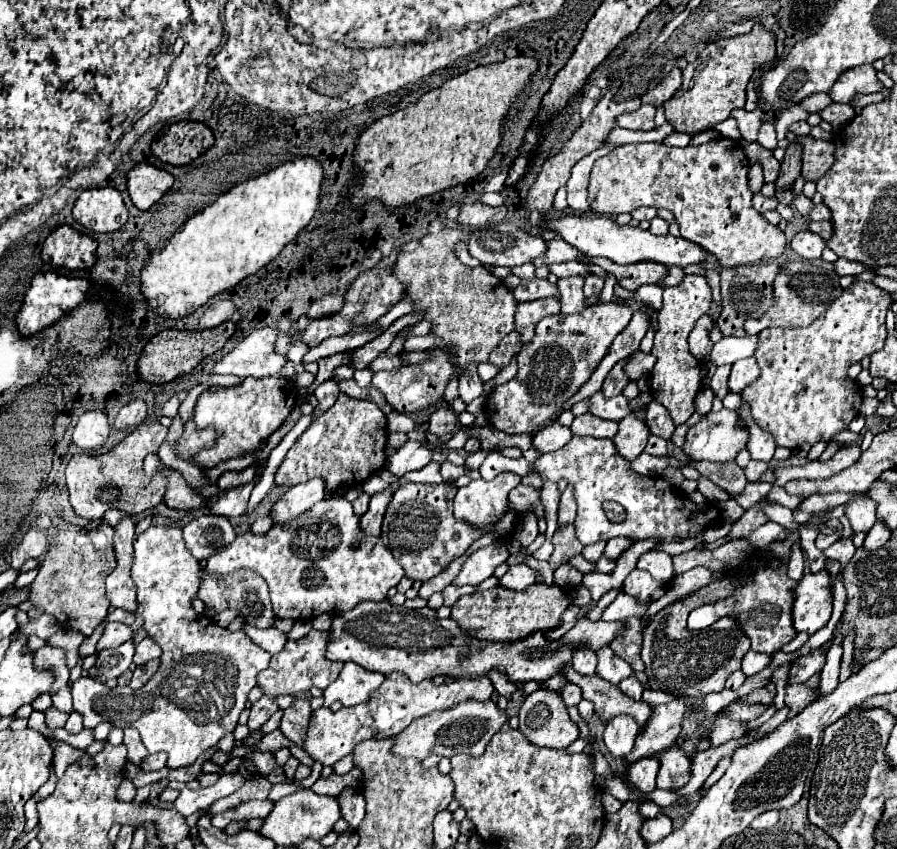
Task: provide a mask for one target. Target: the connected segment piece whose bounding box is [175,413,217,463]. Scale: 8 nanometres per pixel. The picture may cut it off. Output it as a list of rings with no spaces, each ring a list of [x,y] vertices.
[[[193,413],[189,415],[183,435],[179,437],[177,445],[175,445],[175,455],[183,461],[193,463],[195,455],[201,449],[209,449],[215,447],[215,439],[217,439],[217,431],[213,427],[205,427],[205,429],[197,429],[195,421],[193,421]]]

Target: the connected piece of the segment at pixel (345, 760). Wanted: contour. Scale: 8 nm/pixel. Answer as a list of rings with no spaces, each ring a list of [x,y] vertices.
[[[352,754],[343,757],[342,759],[338,760],[333,766],[333,772],[337,775],[345,775],[351,769],[353,769],[353,756]]]

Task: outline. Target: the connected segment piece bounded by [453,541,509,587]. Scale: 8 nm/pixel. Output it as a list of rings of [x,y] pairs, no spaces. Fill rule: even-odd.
[[[493,543],[487,547],[477,549],[475,553],[471,553],[461,569],[461,573],[453,579],[453,585],[479,585],[481,581],[485,581],[487,577],[493,575],[495,567],[505,563],[505,559],[509,557],[509,551],[505,547],[505,543]]]

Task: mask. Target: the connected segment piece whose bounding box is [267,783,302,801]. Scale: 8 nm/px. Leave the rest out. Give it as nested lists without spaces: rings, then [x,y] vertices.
[[[279,783],[272,786],[267,798],[272,801],[278,801],[287,795],[291,795],[295,789],[301,788],[299,785],[291,785],[291,783]]]

